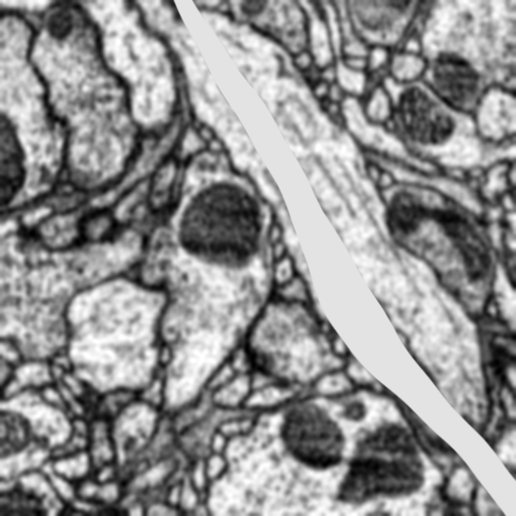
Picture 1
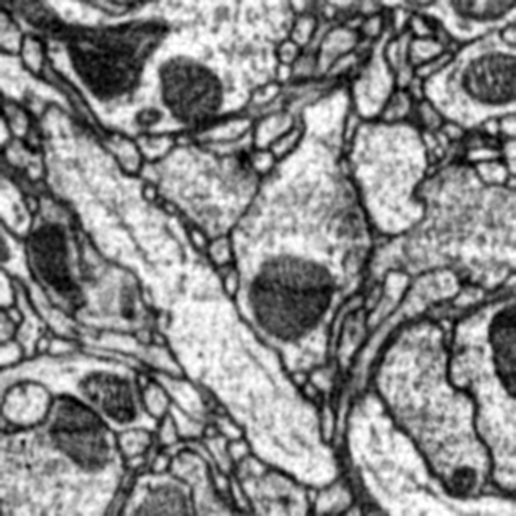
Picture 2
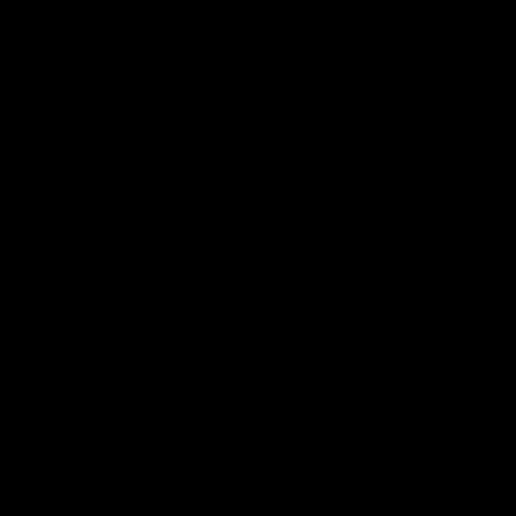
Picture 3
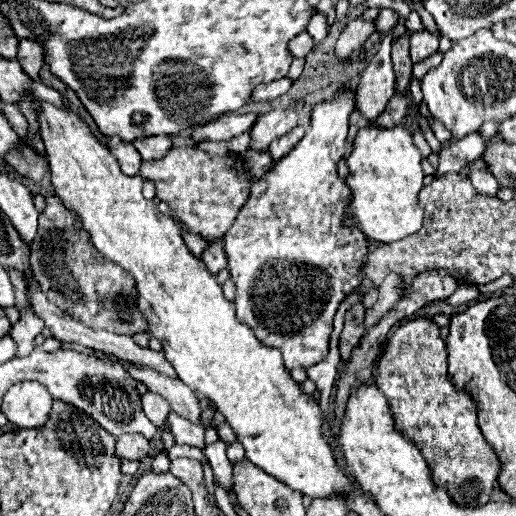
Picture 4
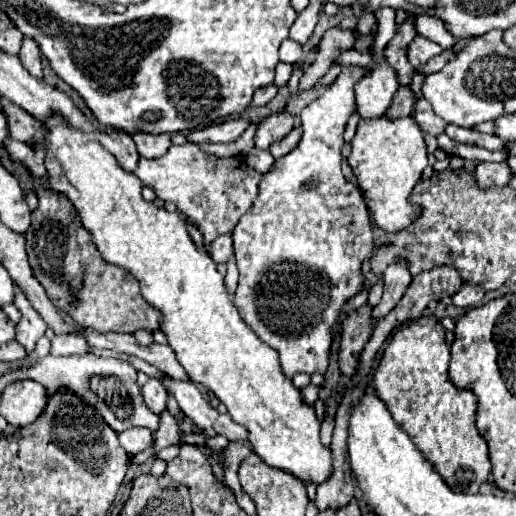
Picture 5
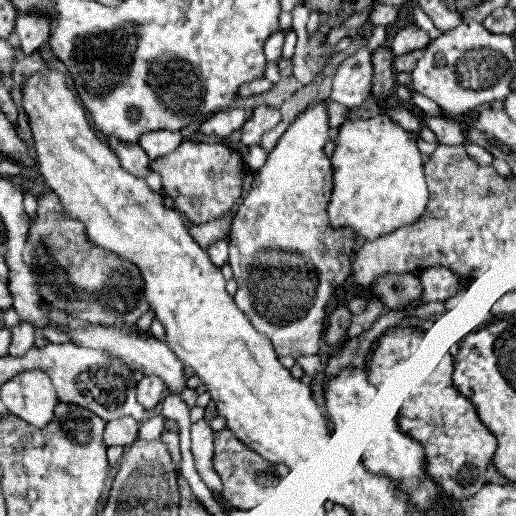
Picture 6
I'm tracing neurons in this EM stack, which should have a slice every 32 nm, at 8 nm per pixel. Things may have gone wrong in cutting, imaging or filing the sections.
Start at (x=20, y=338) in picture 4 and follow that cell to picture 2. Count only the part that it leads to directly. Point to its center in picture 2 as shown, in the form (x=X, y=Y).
(x=33, y=327)

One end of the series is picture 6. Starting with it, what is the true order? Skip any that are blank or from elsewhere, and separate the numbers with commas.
6, 1, 4, 2, 5

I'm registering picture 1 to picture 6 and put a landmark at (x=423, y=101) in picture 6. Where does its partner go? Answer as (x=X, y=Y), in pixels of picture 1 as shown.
(x=61, y=404)

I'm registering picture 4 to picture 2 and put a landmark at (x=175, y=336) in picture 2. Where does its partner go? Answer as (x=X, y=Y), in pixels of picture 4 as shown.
(x=173, y=341)

